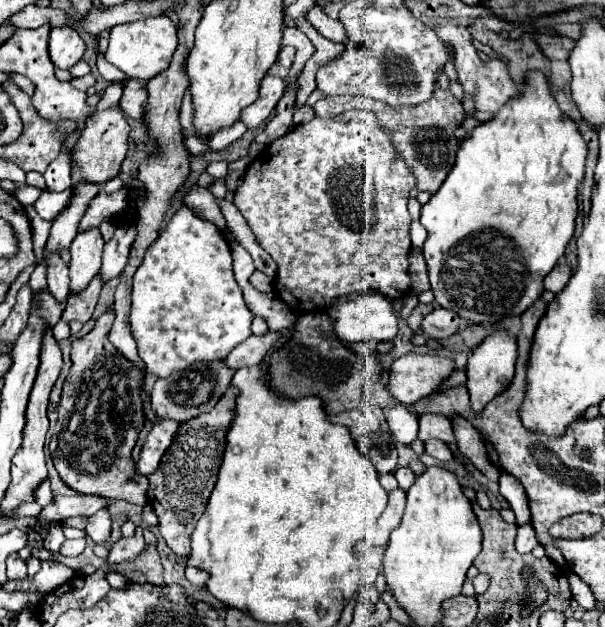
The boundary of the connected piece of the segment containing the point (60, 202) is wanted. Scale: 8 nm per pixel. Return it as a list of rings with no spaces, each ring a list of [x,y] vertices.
[[[68,188],[68,190],[64,190],[64,192],[60,192],[60,194],[54,194],[54,192],[44,192],[34,204],[32,204],[32,208],[38,212],[38,216],[40,218],[44,218],[44,220],[52,220],[52,218],[56,218],[56,214],[58,212],[62,212],[60,208],[66,204],[66,202],[70,202],[70,192],[72,188]]]

